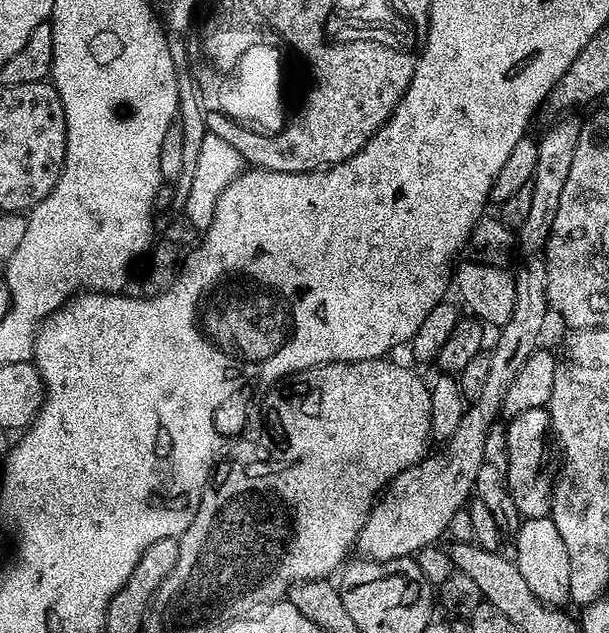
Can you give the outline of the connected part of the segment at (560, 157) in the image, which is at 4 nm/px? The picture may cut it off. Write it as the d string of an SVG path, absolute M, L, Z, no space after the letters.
M573 115L562 116L558 121L561 122L554 129L547 130L537 141L539 159L535 163L531 182L531 211L527 215L527 223L523 223L523 227L515 233L515 245L519 250L517 266L515 261L511 269L515 283L515 311L511 311L511 319L500 326L497 346L489 353L491 368L487 383L483 391L472 398L455 435L451 435L451 439L440 446L441 453L427 455L417 465L400 473L377 498L367 523L363 523L363 531L359 531L357 536L355 549L361 552L358 554L362 558L390 561L413 557L420 549L426 549L428 545L440 542L441 536L446 536L451 515L459 511L474 492L476 475L482 465L484 443L492 425L499 421L507 390L511 388L515 375L519 375L523 363L527 363L527 359L531 359L533 352L539 348L540 341L537 340L541 337L545 316L551 313L547 295L545 248L551 235L555 211L559 211L559 195L563 195L563 186L571 171L571 159L575 155L582 126L582 122L576 121Z

